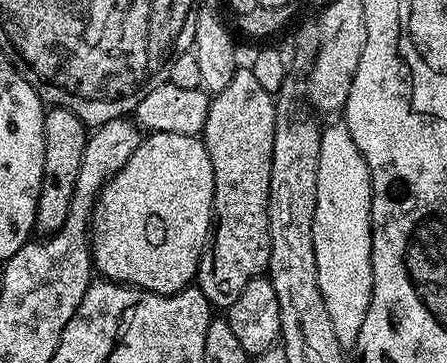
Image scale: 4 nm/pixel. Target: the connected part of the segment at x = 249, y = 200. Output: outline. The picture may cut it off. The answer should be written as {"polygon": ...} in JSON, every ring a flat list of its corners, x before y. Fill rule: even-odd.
{"polygon":[[240,68,224,88,224,92,213,95,208,108,206,127,201,139,212,160,214,177,214,212,212,229,206,243,206,251,198,265,196,285,204,292,211,307,227,308,240,297,248,282,259,277,270,264,270,177,272,176,272,152,274,151,274,125,276,124,275,95,264,92,264,88,252,76,249,68]]}

